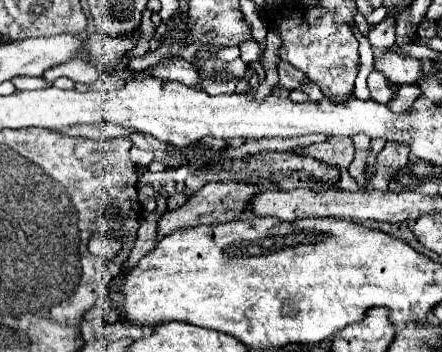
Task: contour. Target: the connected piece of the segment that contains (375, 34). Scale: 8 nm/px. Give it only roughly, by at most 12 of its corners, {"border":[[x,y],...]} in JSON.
{"border":[[387,16],[369,32],[373,48],[395,44],[397,18]]}

